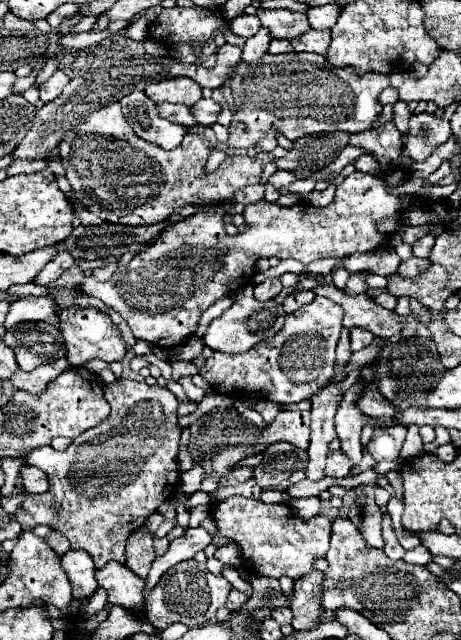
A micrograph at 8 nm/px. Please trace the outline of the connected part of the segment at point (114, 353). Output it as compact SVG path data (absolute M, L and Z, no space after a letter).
M68 307L62 309L60 313L60 331L66 339L66 349L68 349L68 361L72 367L80 367L92 359L102 359L102 361L122 361L126 355L126 343L120 335L120 329L112 323L112 319L92 307Z

